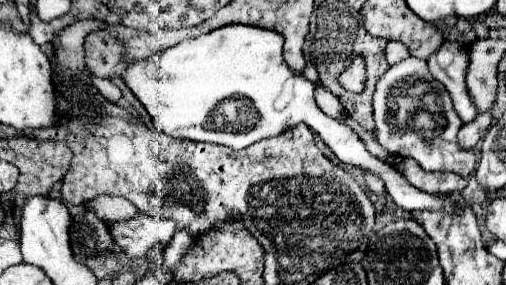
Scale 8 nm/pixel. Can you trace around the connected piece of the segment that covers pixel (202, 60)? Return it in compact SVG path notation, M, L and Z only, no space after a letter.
M223 26L211 34L183 40L149 60L133 62L123 78L151 114L155 126L173 138L241 150L303 122L321 136L339 160L381 176L387 194L403 210L443 210L447 214L457 214L461 210L449 194L427 194L411 186L391 166L369 154L363 140L353 130L329 118L315 102L315 82L293 72L283 60L283 44L283 36L275 30L259 26Z

